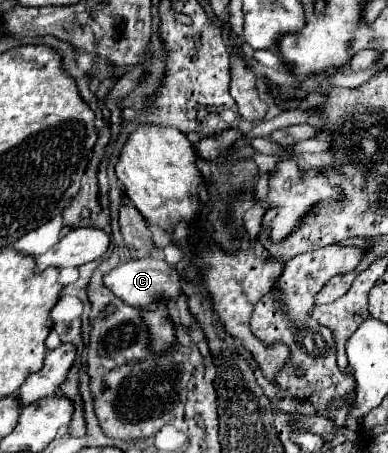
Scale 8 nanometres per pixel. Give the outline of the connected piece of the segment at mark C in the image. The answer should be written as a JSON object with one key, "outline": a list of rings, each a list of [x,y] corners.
{"outline":[[[161,256],[133,258],[125,264],[119,264],[117,268],[113,268],[111,272],[107,272],[103,276],[103,286],[107,286],[107,290],[111,290],[113,296],[117,296],[119,300],[123,300],[125,304],[135,306],[135,308],[147,308],[147,306],[155,304],[157,300],[177,300],[179,292],[181,292],[181,282],[179,282],[177,270],[169,268]]]}

